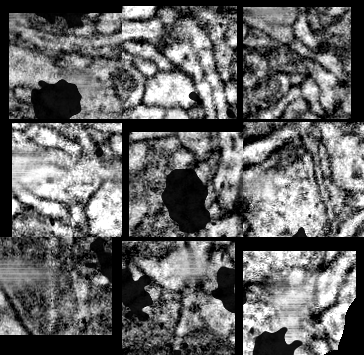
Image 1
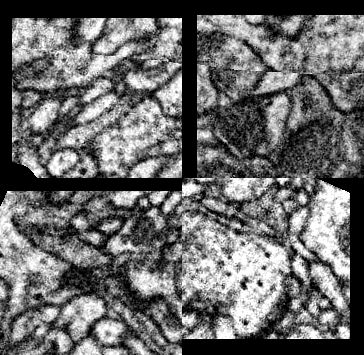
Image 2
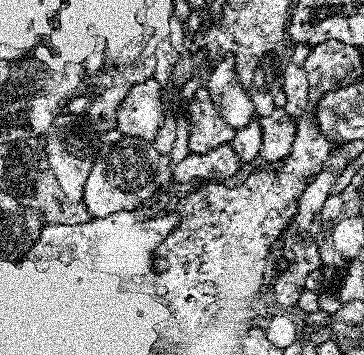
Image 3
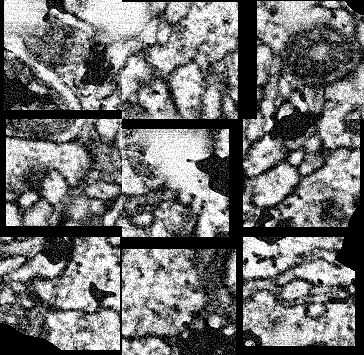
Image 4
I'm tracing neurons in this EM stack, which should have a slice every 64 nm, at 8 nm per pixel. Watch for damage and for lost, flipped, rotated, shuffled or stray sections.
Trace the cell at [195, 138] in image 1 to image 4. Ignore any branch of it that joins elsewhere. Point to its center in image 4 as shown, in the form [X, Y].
[260, 155]

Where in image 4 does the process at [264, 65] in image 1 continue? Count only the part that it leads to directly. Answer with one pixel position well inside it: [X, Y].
[292, 291]

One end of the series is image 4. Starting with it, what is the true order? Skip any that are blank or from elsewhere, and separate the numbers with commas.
4, 3, 2, 1

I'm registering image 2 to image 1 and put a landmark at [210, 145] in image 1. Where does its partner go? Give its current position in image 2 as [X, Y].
[139, 323]

